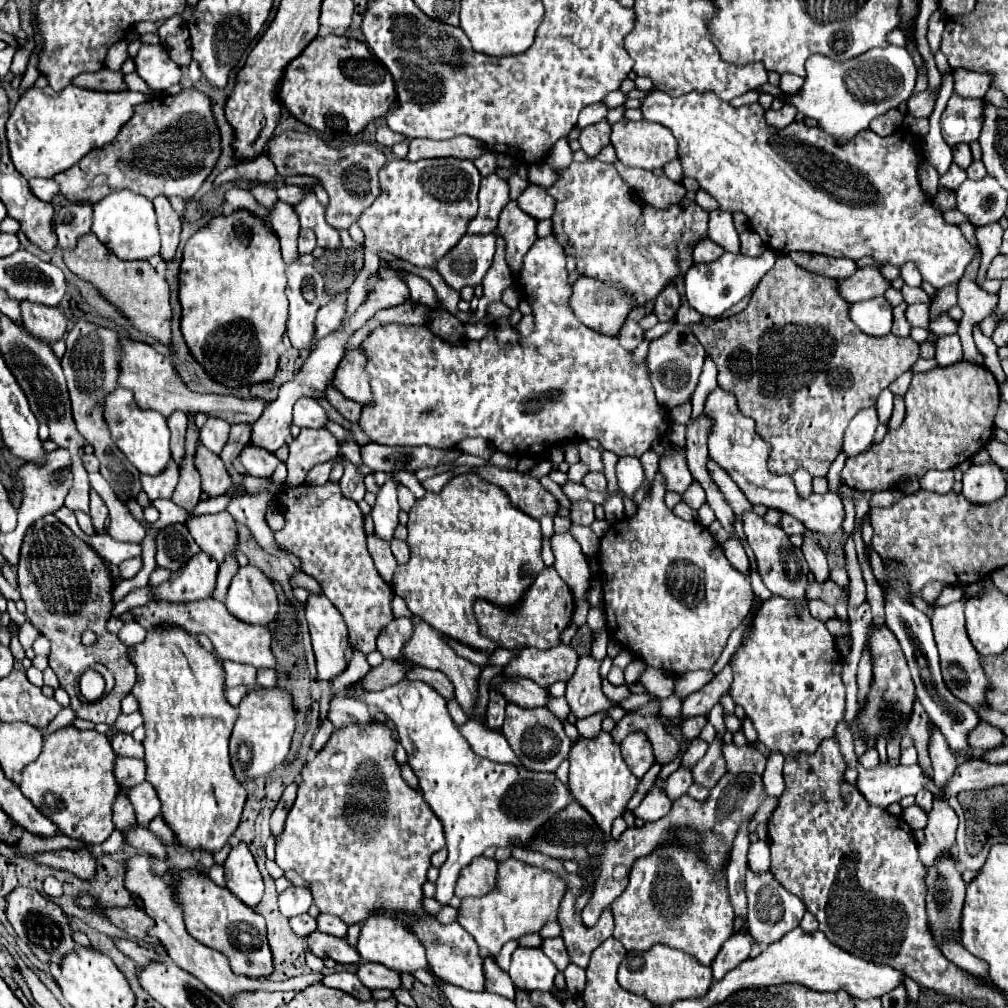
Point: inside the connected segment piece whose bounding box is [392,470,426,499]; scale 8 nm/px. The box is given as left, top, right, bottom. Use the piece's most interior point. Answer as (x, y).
(407, 478)

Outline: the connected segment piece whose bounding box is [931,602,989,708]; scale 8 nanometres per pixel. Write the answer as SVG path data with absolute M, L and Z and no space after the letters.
M953 602L947 606L935 606L933 616L931 616L933 632L935 632L935 642L939 648L939 658L941 658L941 672L947 688L973 708L977 704L985 704L985 690L989 688L987 678L983 674L979 654L975 652L967 630L965 630L965 616L963 616L963 602Z

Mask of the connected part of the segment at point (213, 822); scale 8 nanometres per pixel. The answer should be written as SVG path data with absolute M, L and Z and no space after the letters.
M161 624L157 628L151 628L147 630L147 636L141 644L135 644L135 646L129 646L127 650L129 654L129 660L135 664L137 668L137 682L131 690L131 694L137 698L139 702L139 712L143 716L143 726L145 726L145 740L143 740L143 746L145 746L145 764L147 764L147 782L153 784L153 788L157 790L157 796L161 800L161 814L165 818L165 822L169 824L169 828L177 834L177 840L179 844L183 844L185 848L189 850L195 850L195 848L203 848L203 850L209 850L209 852L215 852L219 848L223 848L227 844L227 838L235 832L237 824L239 824L239 818L241 818L241 810L243 810L243 804L245 804L245 798L247 798L247 790L235 780L233 772L231 772L231 764L229 764L229 736L231 736L231 730L237 722L237 708L233 704L229 704L229 700L225 698L225 672L223 672L223 666L221 662L211 654L207 652L199 640L195 636L191 636L185 628L181 626L175 626L175 624Z

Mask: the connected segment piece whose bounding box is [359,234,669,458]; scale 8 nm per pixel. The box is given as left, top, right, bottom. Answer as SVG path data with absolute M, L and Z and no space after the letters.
M549 234L545 238L537 238L535 244L529 248L529 252L525 254L523 260L523 270L519 272L515 286L519 290L531 290L531 298L525 296L527 302L531 302L531 310L535 316L535 328L531 332L531 336L521 336L517 330L511 328L499 328L497 324L493 324L487 332L487 336L483 340L463 340L459 344L451 344L445 342L443 338L439 338L437 334L433 334L427 326L407 326L407 324L387 324L387 326L377 326L375 330L371 330L365 340L361 350L367 354L367 374L369 374L369 384L373 390L373 402L365 404L361 410L361 418L359 418L359 428L367 434L369 440L377 442L377 444L401 444L401 446L433 446L433 448L455 448L459 446L461 440L471 438L471 436L479 436L489 440L497 450L505 452L505 454L539 454L545 452L551 446L563 444L565 440L589 440L595 438L601 442L601 446L605 450L615 452L617 456L637 456L641 458L655 440L663 438L669 432L669 412L663 404L659 404L659 400L655 398L655 390L651 384L651 372L647 370L645 360L641 364L633 362L633 350L627 350L619 344L617 338L613 336L605 336L601 332L595 332L591 328L587 328L585 324L581 324L571 306L569 306L569 298L571 298L571 282L569 282L569 272L565 268L565 248L559 244L555 234Z

